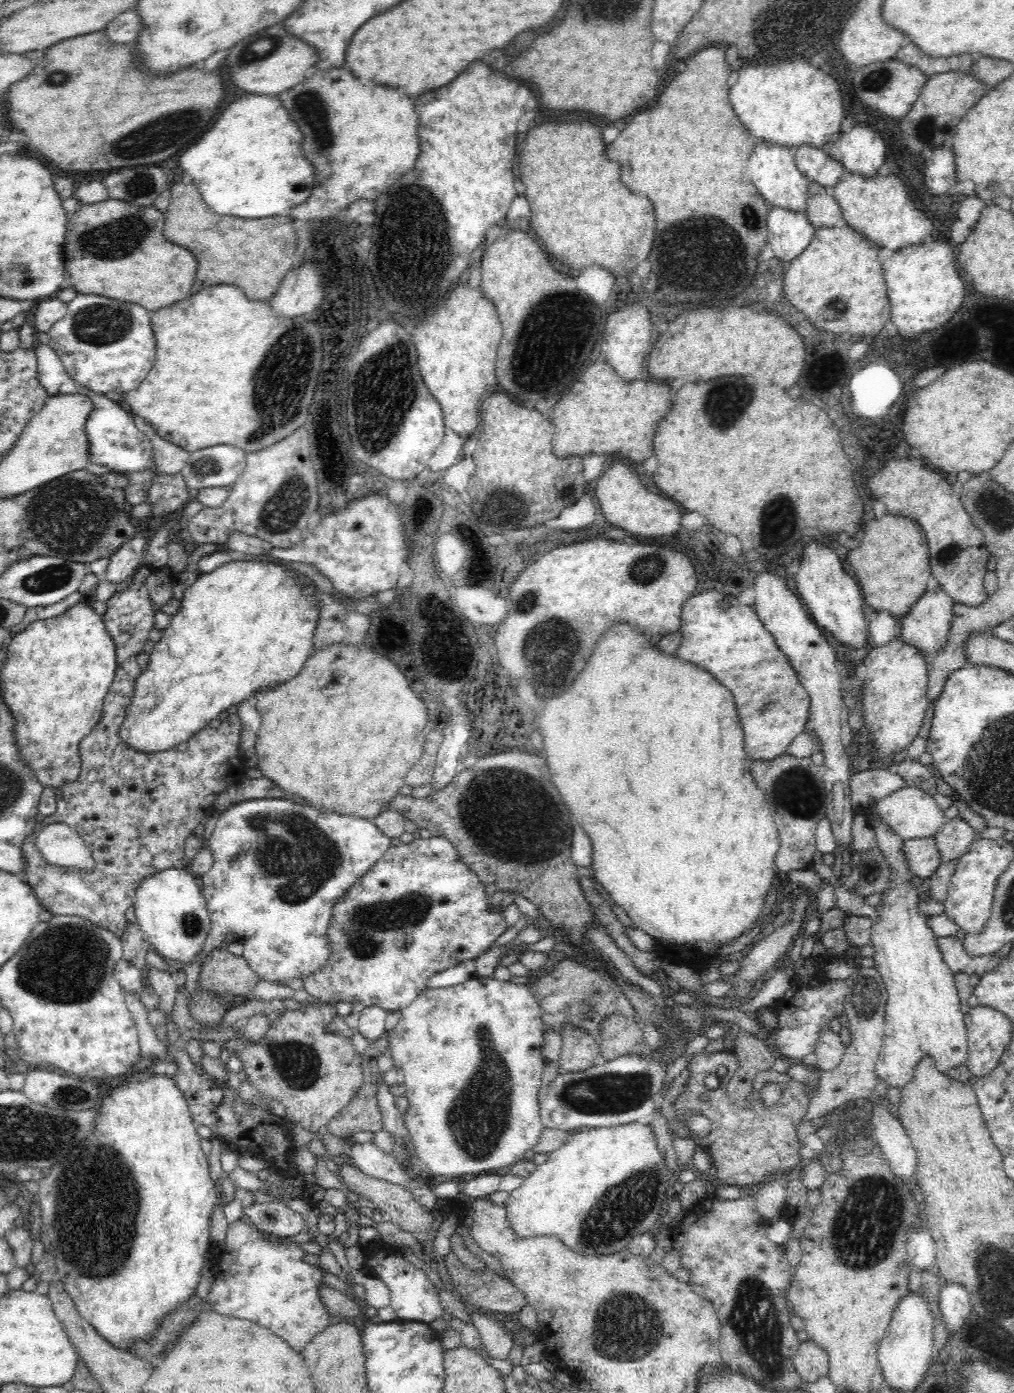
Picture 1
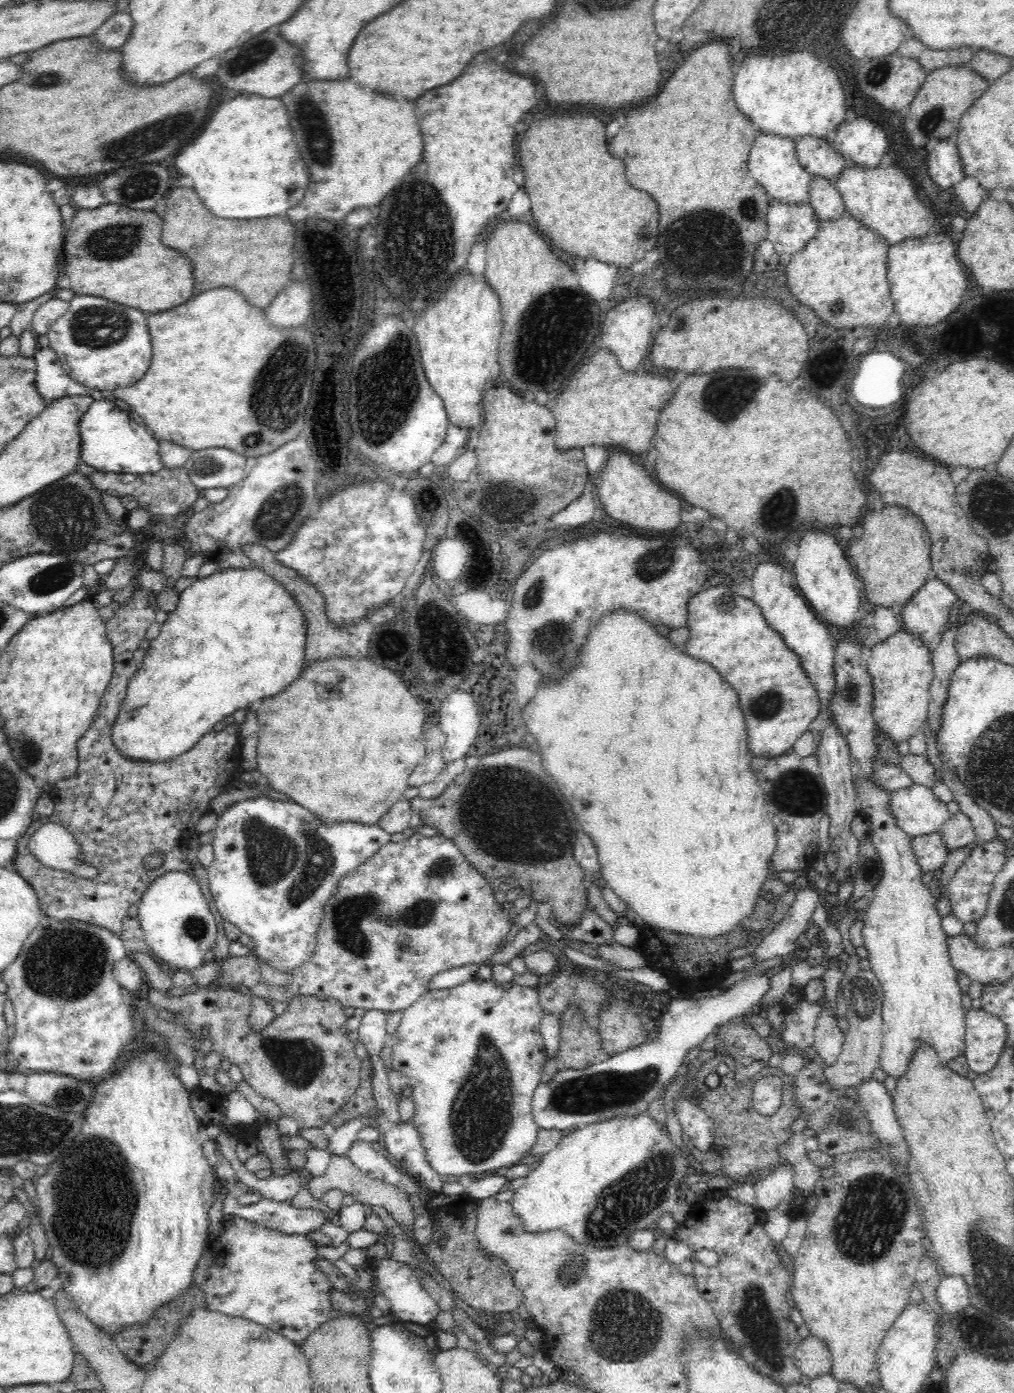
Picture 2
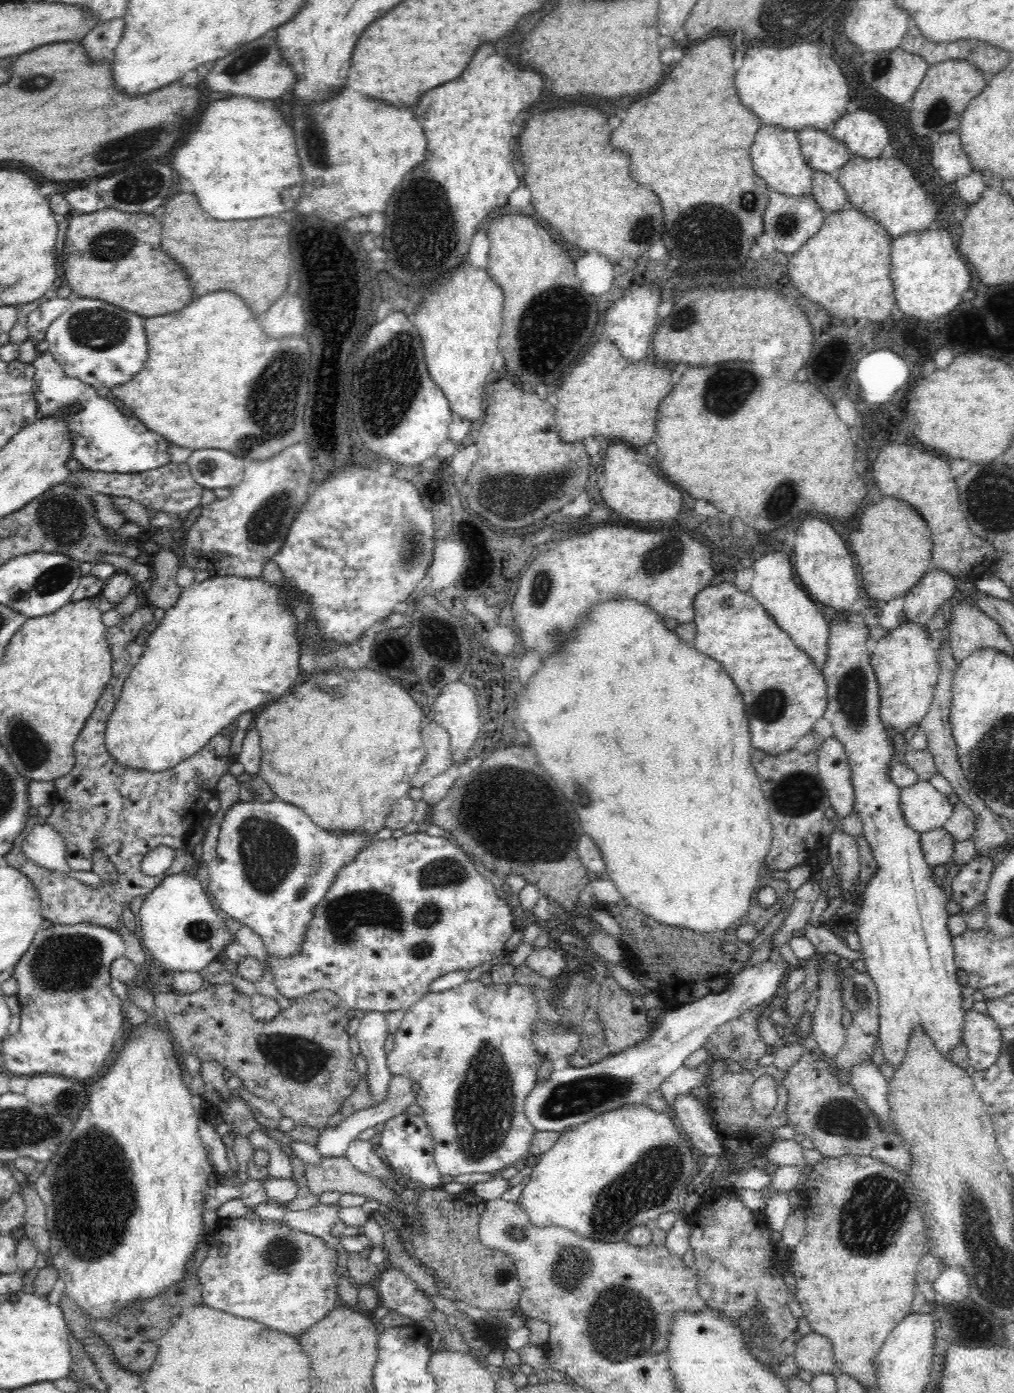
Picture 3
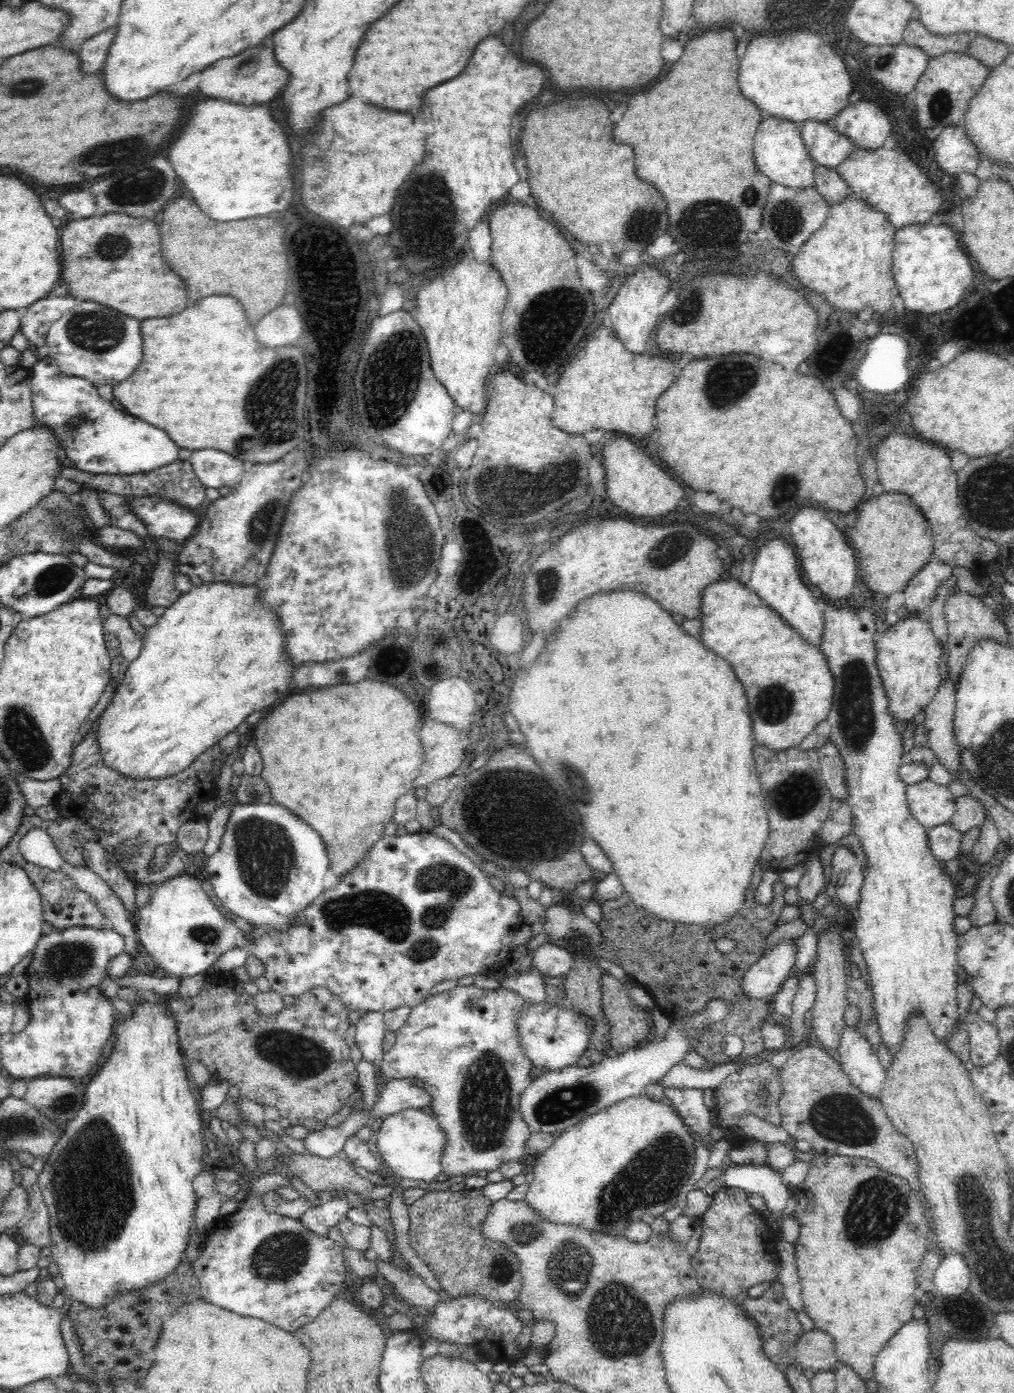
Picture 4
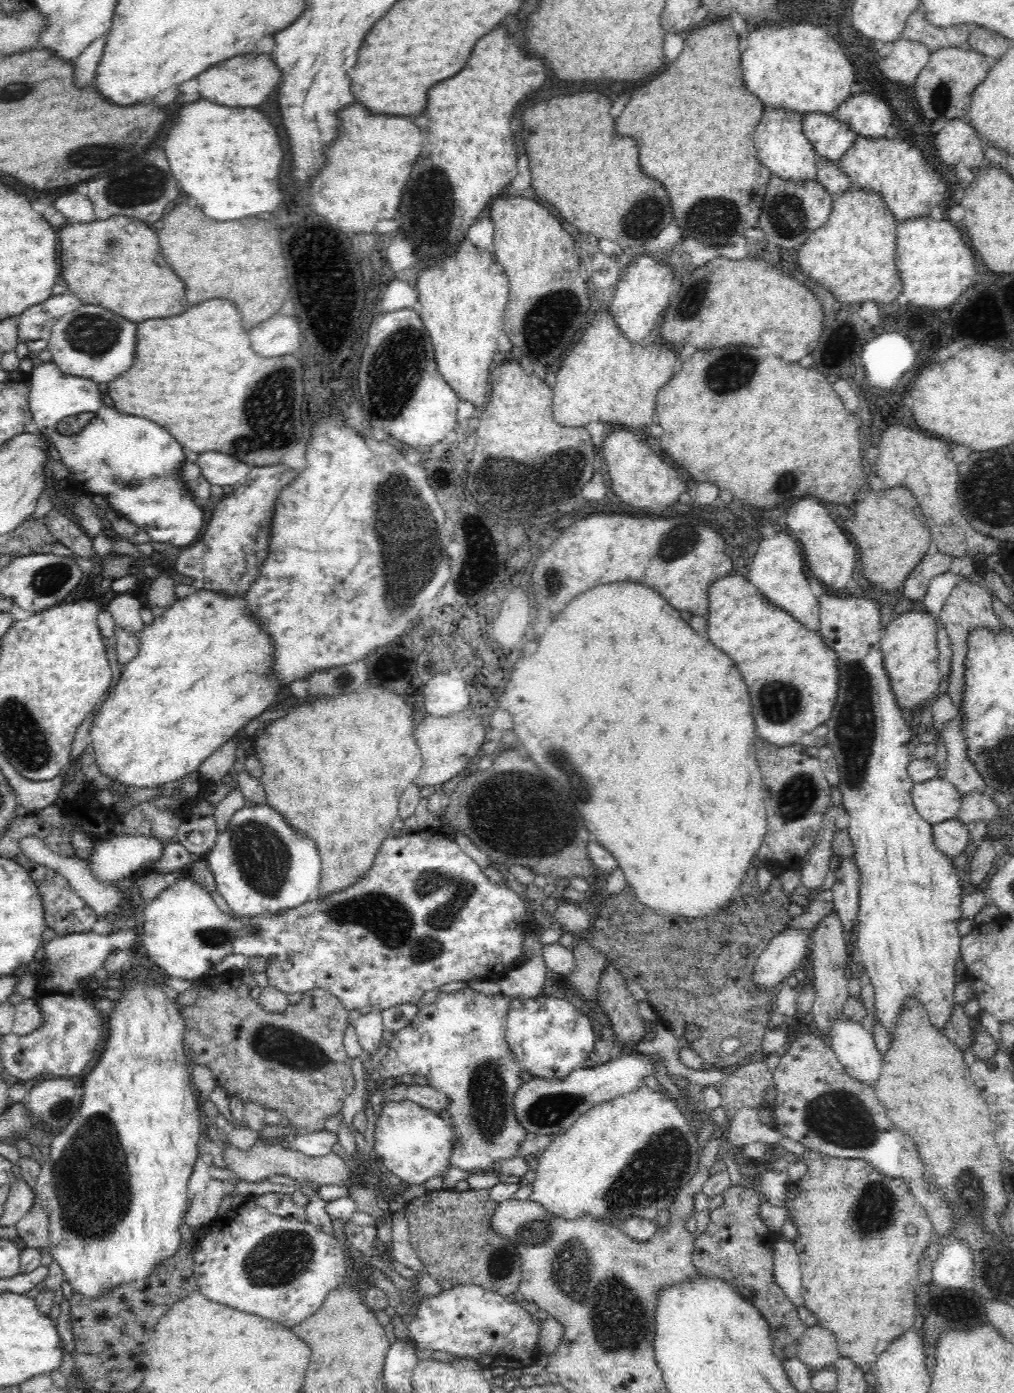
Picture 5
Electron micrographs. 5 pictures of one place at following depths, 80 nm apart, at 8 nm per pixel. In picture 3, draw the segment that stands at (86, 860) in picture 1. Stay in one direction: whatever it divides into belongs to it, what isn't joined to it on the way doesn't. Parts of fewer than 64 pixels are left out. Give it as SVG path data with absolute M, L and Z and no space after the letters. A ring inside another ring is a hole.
M46 823L36 825L27 834L22 846L24 854L38 866L49 871L59 871L77 878L92 888L98 888L101 879L92 869L76 871L71 868L67 861L67 847L64 837L56 832L53 826Z

